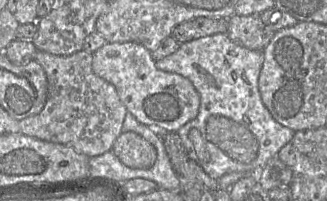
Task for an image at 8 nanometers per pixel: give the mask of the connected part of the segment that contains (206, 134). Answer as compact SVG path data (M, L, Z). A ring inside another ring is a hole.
M218 33L182 43L176 52L156 61L156 67L159 70L176 73L189 79L200 95L197 116L179 128L177 134L181 139L186 138L184 132L188 128L200 131L202 139L206 139L206 146L211 152L211 160L202 161L189 150L186 150L186 153L213 179L217 180L233 172L260 171L271 158L277 157L280 149L293 138L296 132L275 121L262 102L258 78L263 60L262 51L242 47L233 42L226 33Z

